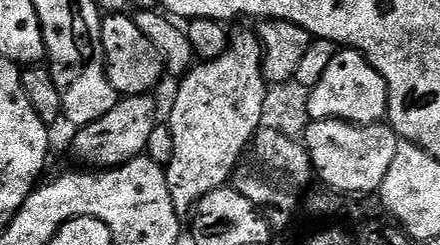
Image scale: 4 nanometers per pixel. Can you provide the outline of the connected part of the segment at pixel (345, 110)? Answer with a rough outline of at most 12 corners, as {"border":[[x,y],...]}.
{"border":[[340,48],[308,95],[311,121],[378,125],[387,84]]}

